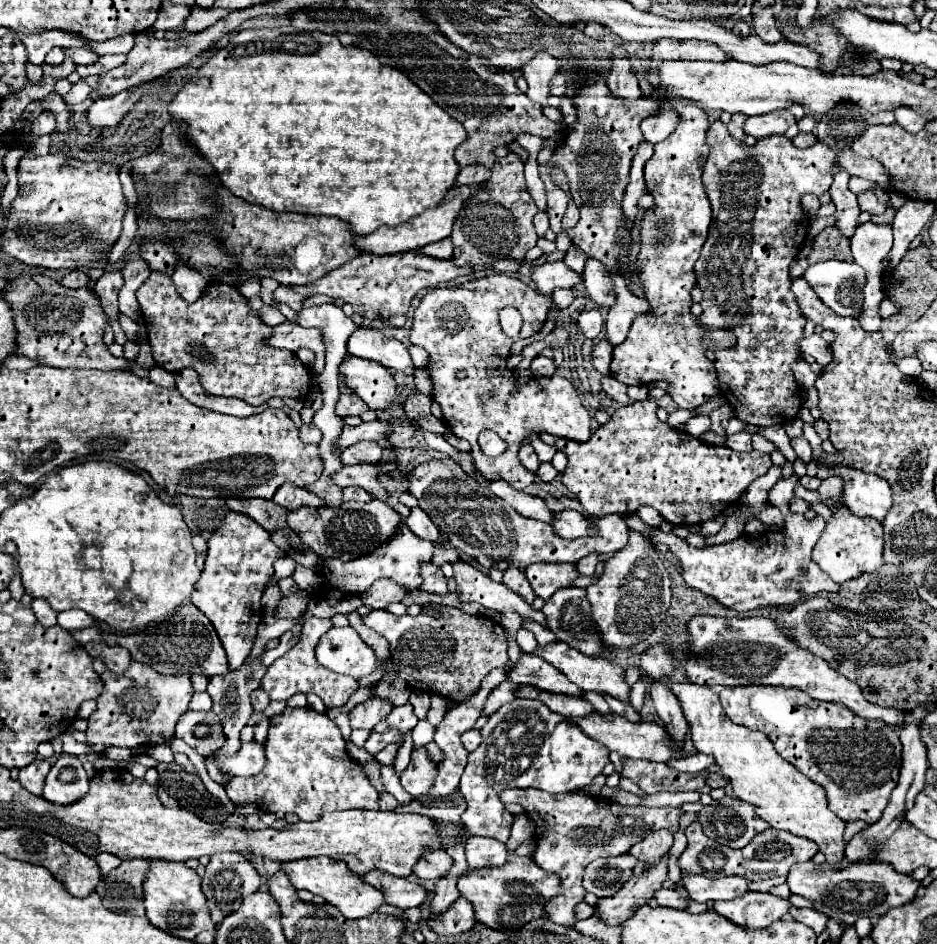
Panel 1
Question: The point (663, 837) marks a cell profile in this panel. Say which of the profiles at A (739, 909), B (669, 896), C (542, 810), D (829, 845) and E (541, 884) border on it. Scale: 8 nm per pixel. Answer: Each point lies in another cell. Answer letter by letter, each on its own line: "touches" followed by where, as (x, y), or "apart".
A: apart
B: apart
C: touches (648, 833)
D: apart
E: apart

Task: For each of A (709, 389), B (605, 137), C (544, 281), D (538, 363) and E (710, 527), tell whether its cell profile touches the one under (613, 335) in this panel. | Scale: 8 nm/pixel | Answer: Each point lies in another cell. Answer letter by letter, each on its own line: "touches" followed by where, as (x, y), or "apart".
A: touches (633, 320)
B: touches (621, 275)
C: apart
D: apart
E: apart

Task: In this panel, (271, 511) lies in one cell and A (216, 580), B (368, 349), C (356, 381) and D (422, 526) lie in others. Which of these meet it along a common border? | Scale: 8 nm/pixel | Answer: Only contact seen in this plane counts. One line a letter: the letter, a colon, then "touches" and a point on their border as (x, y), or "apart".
A: touches (252, 520)
B: apart
C: apart
D: apart

